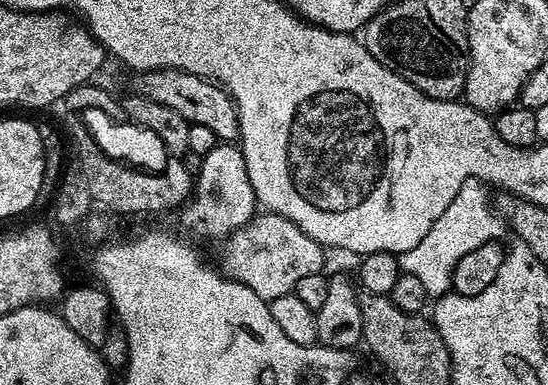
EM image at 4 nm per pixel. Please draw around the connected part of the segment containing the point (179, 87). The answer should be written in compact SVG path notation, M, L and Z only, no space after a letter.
M172 67L142 72L138 79L138 90L142 94L181 113L181 117L185 117L189 124L206 125L208 129L213 129L216 140L235 141L240 138L239 111L235 108L235 100L218 83Z

